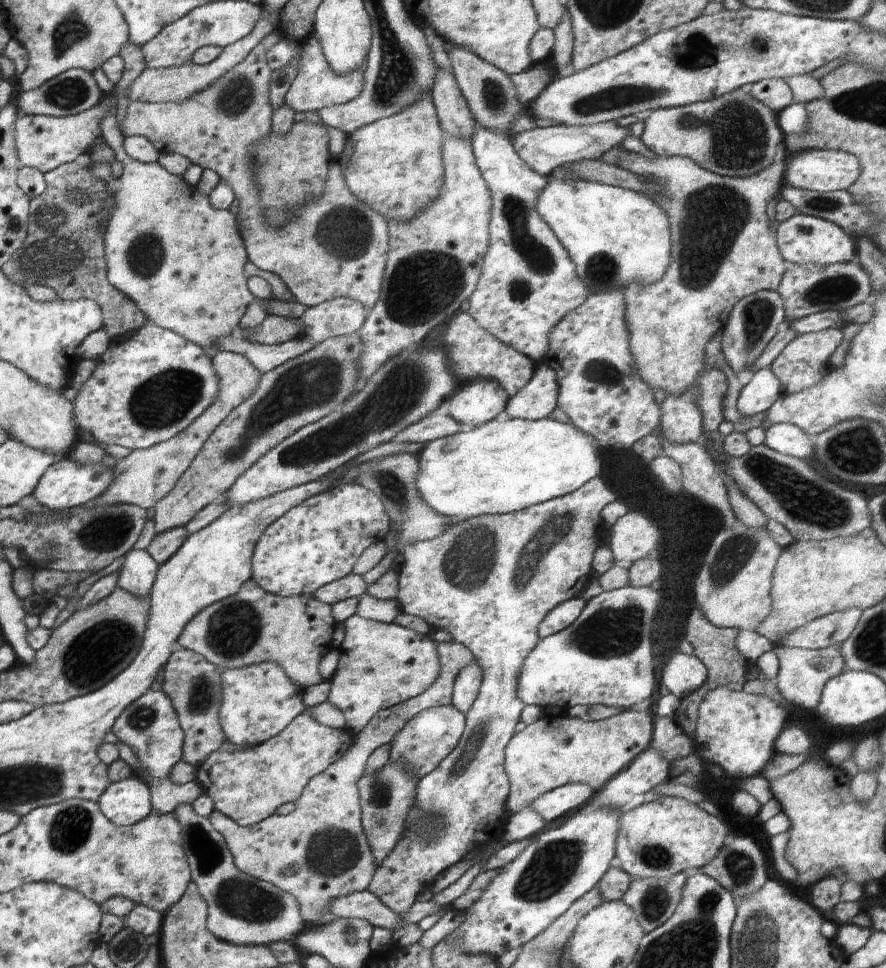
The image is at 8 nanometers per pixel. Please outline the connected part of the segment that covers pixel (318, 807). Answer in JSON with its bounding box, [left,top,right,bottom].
[207,640,473,925]

